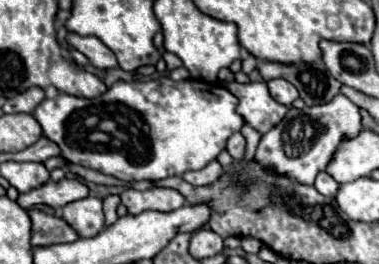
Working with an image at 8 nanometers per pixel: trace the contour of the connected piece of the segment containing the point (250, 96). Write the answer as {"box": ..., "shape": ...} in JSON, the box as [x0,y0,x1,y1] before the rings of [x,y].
{"box":[223,81,287,135],"shape":[[[231,81],[223,85],[239,99],[237,113],[245,119],[247,125],[257,129],[261,135],[275,127],[287,113],[287,107],[271,97],[265,81],[247,85]]]}

